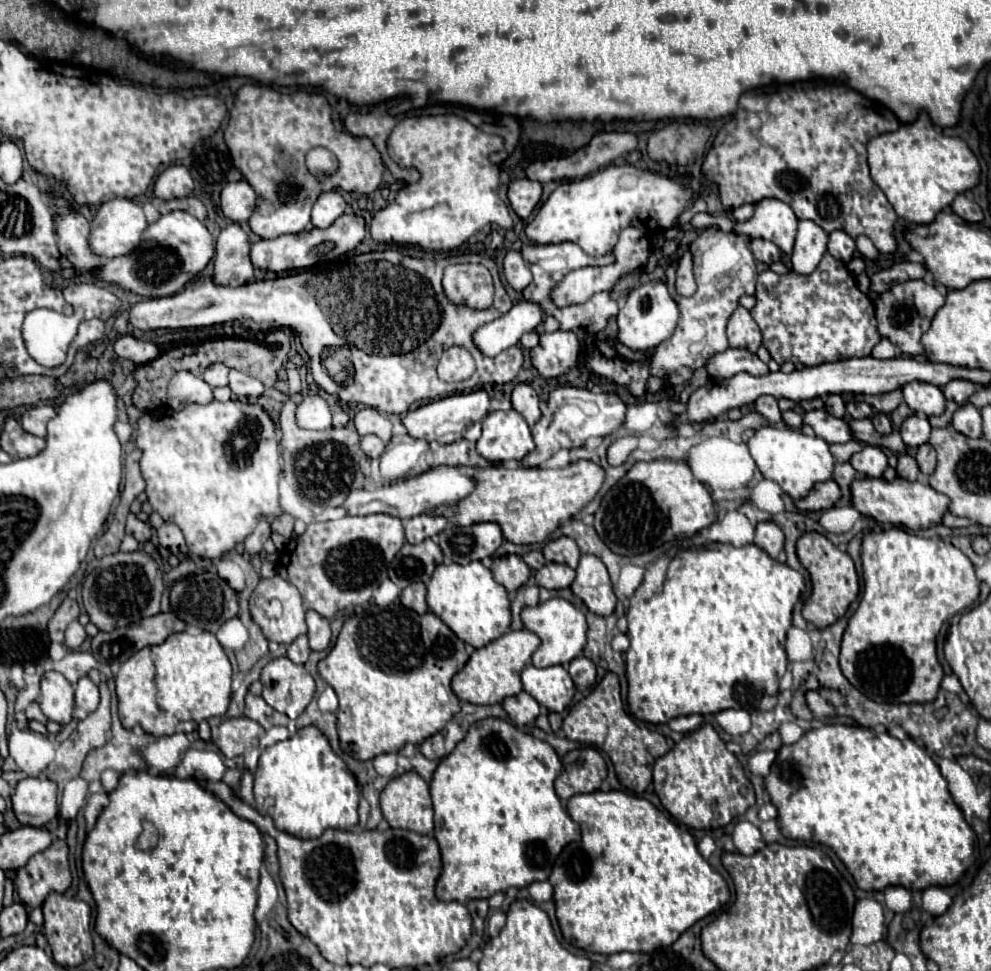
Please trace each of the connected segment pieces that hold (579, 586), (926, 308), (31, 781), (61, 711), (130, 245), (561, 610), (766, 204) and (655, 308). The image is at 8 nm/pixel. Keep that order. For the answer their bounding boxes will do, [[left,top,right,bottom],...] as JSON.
[[571,555,617,617],[875,281,945,357],[13,777,59,825],[41,671,75,725],[91,199,147,257],[521,597,587,667],[735,199,797,255],[617,281,679,351]]

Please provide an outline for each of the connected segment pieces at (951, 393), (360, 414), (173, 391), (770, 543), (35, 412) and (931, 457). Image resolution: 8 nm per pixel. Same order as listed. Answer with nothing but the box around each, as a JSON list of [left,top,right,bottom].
[[943,379,975,405],[353,407,391,441],[167,371,213,409],[755,521,785,559],[23,405,55,437],[915,443,937,475]]

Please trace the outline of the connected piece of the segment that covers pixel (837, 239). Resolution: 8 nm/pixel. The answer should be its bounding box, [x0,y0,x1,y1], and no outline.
[827,231,855,263]

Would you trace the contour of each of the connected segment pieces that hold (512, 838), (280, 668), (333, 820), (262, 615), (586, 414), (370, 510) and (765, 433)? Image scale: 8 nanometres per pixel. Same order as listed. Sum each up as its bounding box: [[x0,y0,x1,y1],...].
[[431,719,579,901],[261,657,315,719],[255,725,361,839],[251,575,307,645],[523,386,627,467],[343,465,473,519],[747,425,833,501]]

